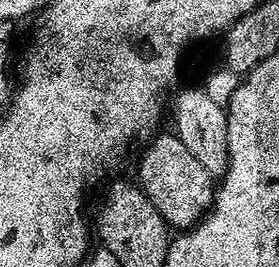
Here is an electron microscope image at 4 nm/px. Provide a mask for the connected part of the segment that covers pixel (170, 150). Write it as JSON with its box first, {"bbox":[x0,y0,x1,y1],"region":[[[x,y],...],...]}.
{"bbox":[136,132,214,228],"region":[[[174,132],[159,134],[147,143],[149,146],[140,154],[140,167],[136,170],[137,176],[140,177],[138,185],[150,200],[150,204],[158,208],[169,227],[187,228],[212,205],[214,175],[202,168],[201,162],[191,154],[190,148],[186,148],[186,144],[182,144],[182,140]]]}

